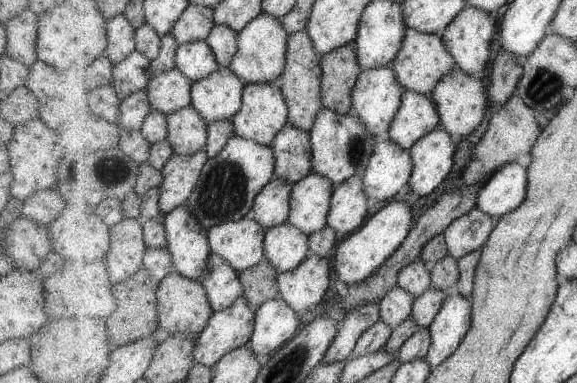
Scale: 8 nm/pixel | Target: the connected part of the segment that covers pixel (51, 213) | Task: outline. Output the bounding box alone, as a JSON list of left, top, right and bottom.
[19,189,67,226]

